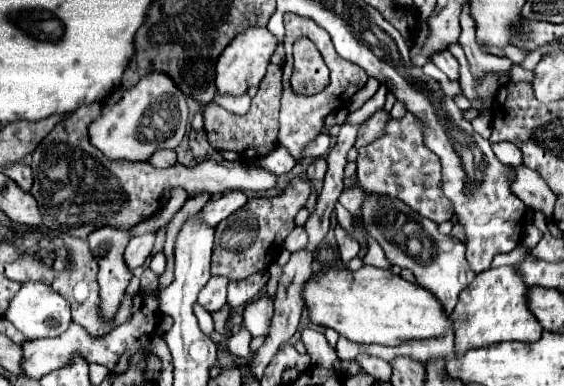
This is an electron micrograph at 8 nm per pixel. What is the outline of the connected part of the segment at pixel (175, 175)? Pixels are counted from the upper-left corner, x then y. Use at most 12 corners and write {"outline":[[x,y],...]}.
{"outline":[[81,105],[33,151],[43,223],[71,237],[133,227],[173,187],[269,191],[277,175],[213,155],[107,161]]}

